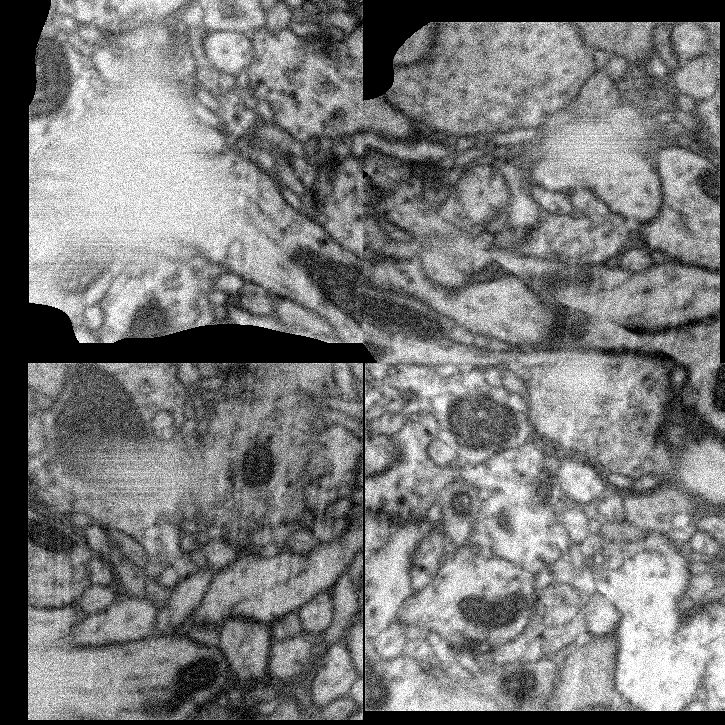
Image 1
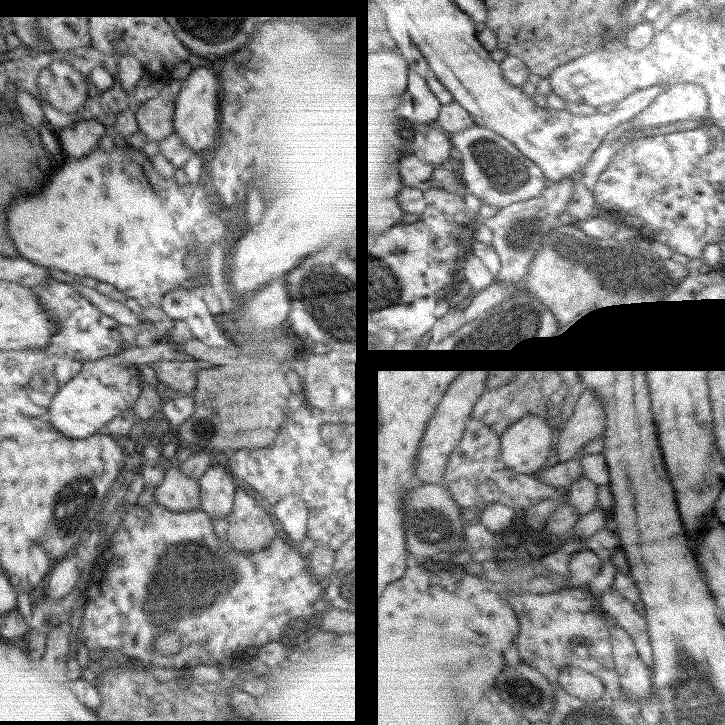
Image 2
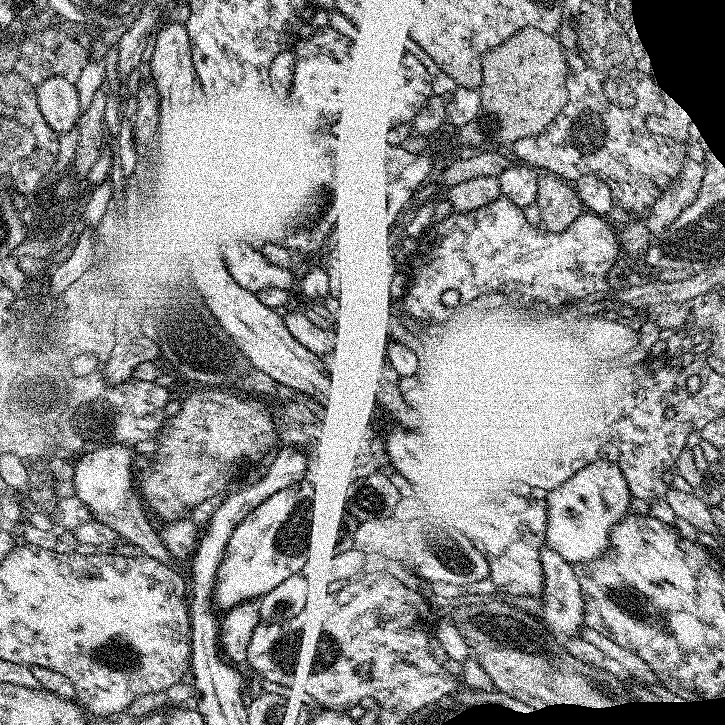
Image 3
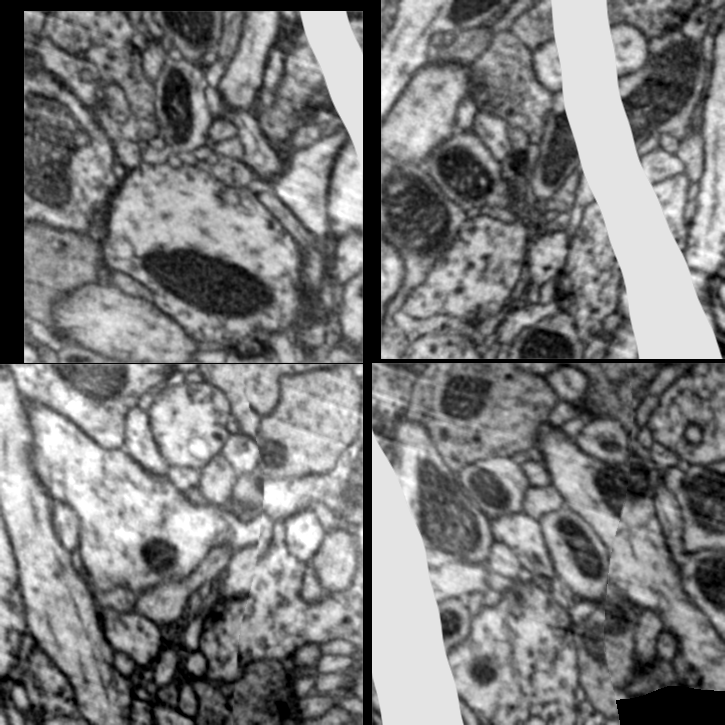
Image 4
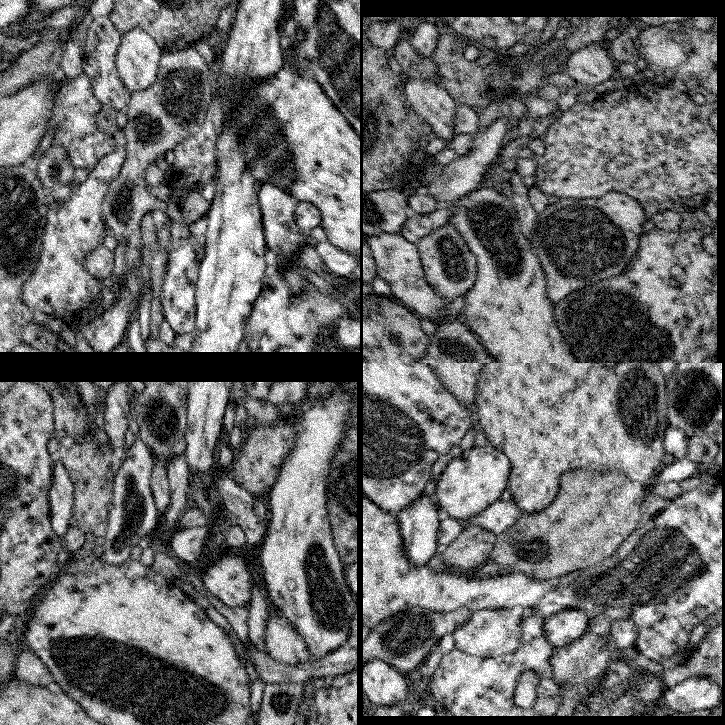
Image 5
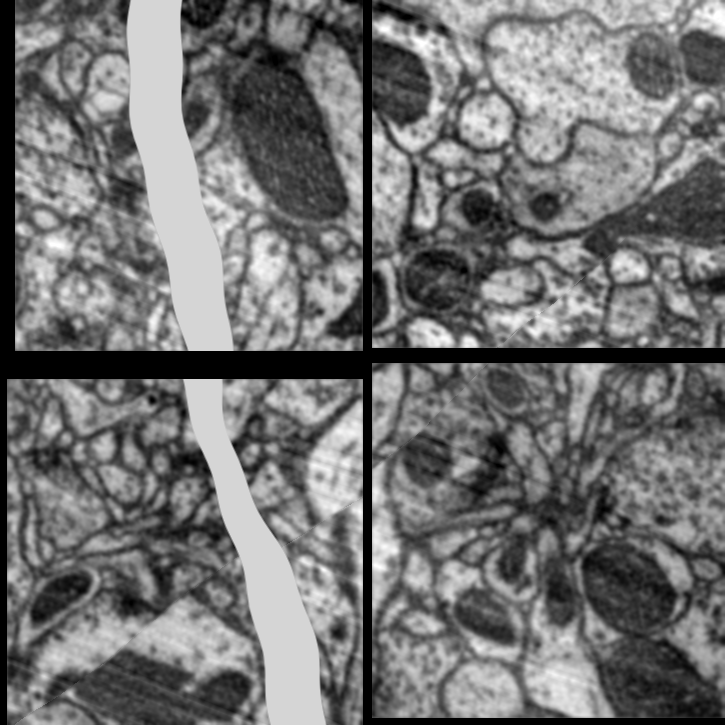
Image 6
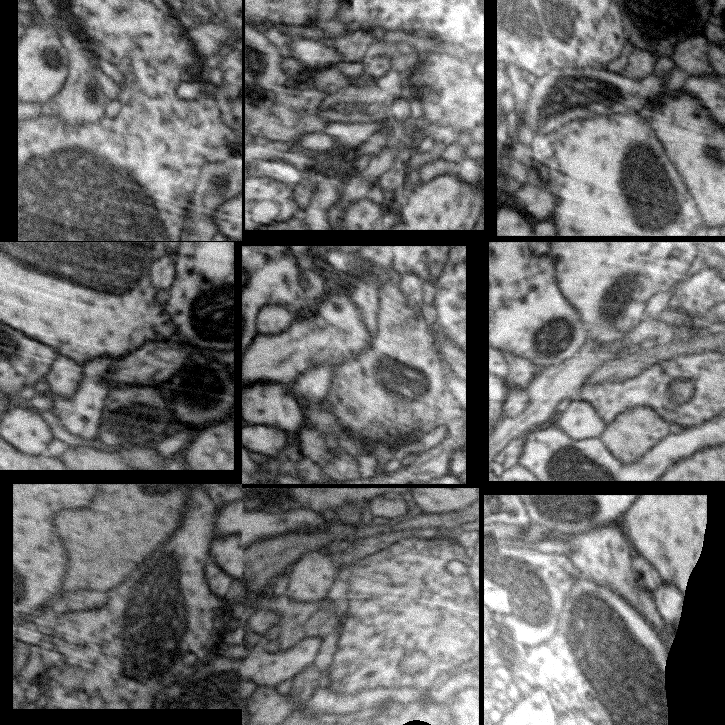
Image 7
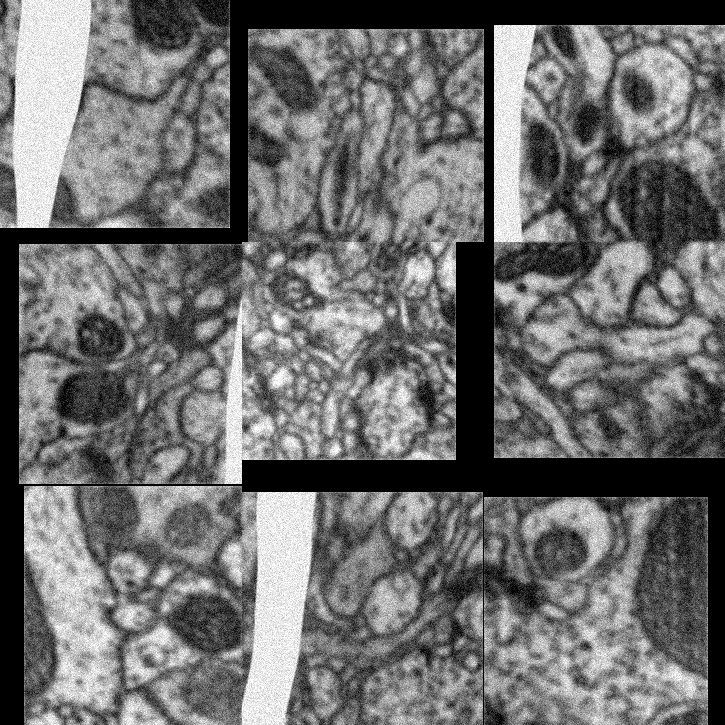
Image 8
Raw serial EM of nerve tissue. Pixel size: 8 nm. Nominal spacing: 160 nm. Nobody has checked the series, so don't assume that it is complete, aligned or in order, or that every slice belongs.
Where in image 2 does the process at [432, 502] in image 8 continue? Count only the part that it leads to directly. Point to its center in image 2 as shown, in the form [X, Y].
[215, 486]

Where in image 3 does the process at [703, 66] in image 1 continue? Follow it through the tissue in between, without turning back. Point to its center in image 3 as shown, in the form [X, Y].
[475, 193]

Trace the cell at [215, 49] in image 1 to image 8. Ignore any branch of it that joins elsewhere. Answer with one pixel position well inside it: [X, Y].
[569, 536]

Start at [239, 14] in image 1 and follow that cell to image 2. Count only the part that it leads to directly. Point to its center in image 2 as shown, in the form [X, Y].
[587, 422]

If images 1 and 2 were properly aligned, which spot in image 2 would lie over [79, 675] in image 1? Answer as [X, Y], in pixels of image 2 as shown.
[695, 637]

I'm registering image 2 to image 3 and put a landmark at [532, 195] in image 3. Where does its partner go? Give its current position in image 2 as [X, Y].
[223, 519]

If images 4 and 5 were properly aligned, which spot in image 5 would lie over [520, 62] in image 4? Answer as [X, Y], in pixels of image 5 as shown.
[115, 61]

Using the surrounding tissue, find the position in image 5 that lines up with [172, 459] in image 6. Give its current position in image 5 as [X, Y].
[184, 441]

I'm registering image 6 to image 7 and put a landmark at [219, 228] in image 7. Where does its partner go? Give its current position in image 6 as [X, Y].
[279, 268]

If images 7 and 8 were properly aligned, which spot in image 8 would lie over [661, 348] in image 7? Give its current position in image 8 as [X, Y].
[117, 452]

